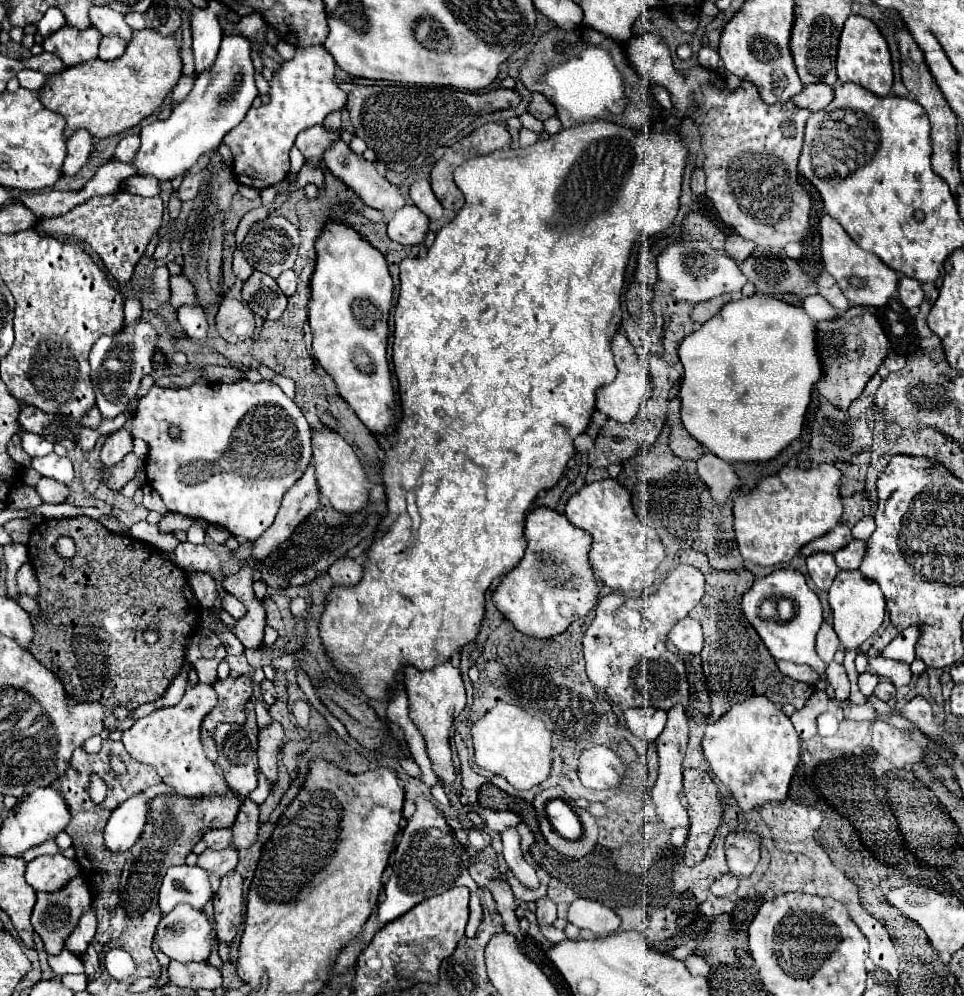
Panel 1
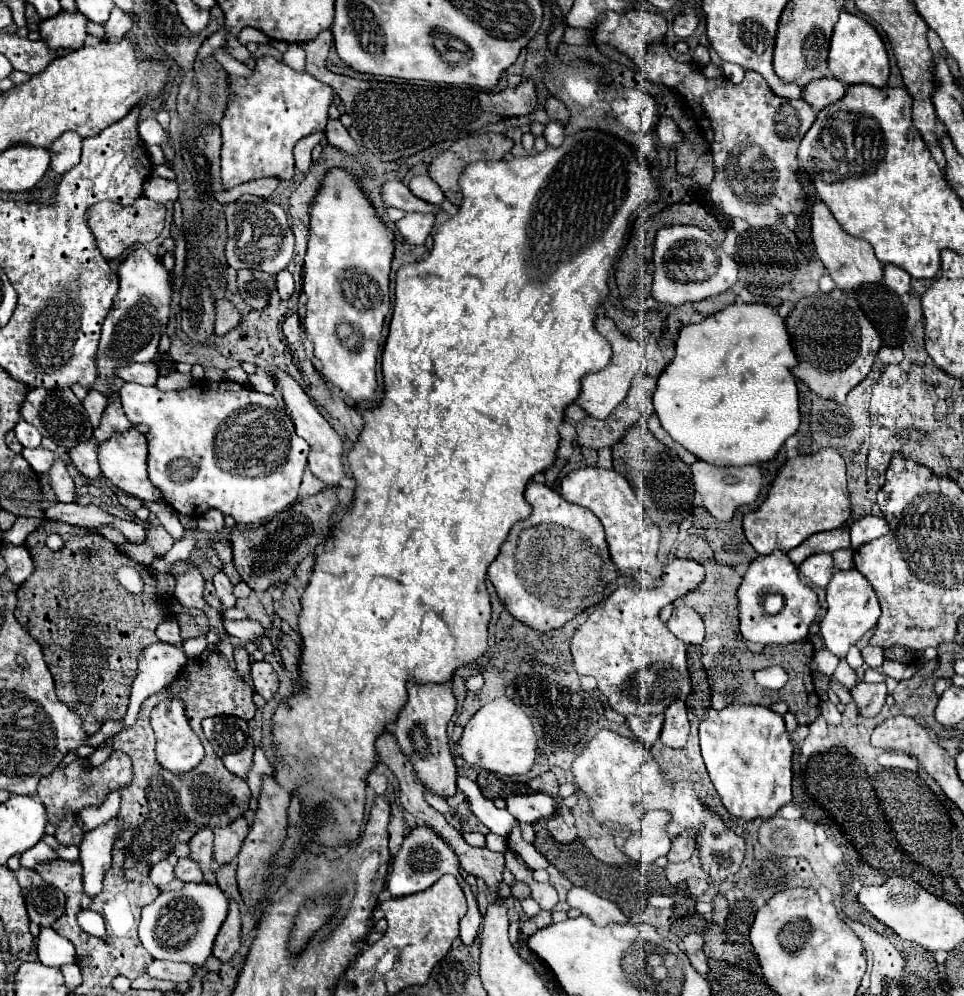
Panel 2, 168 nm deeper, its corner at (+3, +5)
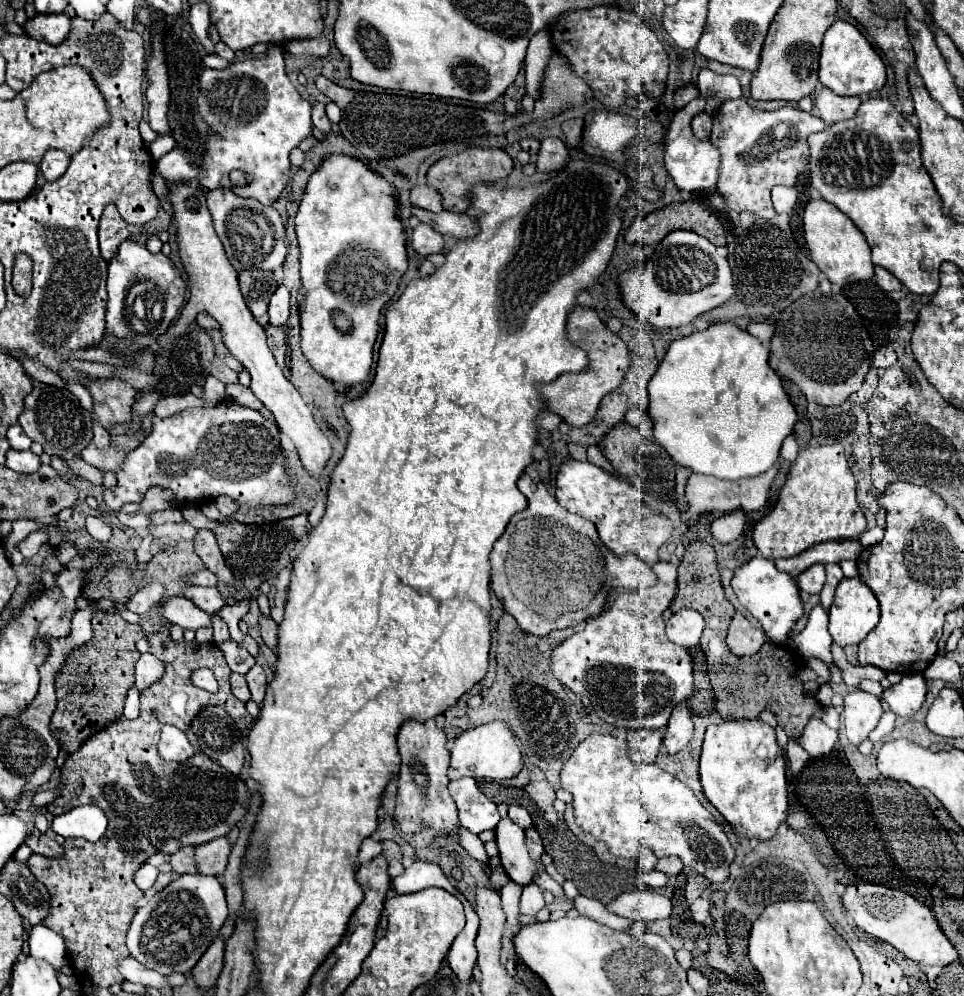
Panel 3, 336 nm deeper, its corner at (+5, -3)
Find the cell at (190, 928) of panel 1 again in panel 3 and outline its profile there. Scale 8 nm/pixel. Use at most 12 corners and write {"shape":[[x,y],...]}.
{"shape":[[183,874],[139,908],[131,956],[191,972],[227,920],[213,876]]}

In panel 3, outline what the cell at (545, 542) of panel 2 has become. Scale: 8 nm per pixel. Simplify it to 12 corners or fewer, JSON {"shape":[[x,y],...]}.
{"shape":[[543,482],[491,552],[491,588],[535,636],[599,616],[655,572],[617,558]]}

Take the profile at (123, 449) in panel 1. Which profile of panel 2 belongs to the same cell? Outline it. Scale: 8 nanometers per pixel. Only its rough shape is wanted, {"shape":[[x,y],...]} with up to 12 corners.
{"shape":[[117,392],[95,428],[97,442],[109,440],[115,432],[131,428]]}

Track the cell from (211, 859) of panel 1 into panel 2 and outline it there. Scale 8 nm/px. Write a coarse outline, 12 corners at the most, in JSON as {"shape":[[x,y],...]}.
{"shape":[[179,858],[175,878],[201,882],[203,874],[193,860]]}

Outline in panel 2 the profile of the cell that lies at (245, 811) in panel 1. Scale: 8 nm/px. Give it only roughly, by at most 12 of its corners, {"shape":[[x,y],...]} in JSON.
{"shape":[[245,818],[215,828],[213,860],[229,864],[249,832]]}

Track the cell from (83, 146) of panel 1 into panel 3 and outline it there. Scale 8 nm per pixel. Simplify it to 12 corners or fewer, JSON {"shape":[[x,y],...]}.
{"shape":[[49,150],[39,168],[49,182],[61,178],[71,164],[63,150]]}

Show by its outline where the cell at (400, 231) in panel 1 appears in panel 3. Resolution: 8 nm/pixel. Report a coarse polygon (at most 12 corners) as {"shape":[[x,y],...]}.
{"shape":[[429,224],[411,232],[411,246],[417,254],[429,256],[443,250],[443,236]]}

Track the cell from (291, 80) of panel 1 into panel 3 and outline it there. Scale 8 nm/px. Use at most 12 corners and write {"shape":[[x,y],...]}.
{"shape":[[283,50],[205,68],[197,104],[217,130],[203,176],[181,146],[155,164],[205,190],[241,170],[273,204],[289,152],[313,134]]}

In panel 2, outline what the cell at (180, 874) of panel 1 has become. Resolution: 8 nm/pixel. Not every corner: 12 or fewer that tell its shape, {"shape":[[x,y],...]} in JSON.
{"shape":[[167,860],[151,866],[149,878],[155,886],[167,886],[173,866]]}

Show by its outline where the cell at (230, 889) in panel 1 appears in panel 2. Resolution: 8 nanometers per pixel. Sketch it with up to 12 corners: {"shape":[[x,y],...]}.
{"shape":[[229,900],[229,914],[219,930],[213,956],[229,962],[239,950],[241,912]]}

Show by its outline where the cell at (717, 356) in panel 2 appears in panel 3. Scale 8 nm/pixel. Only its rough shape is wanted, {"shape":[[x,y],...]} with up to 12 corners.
{"shape":[[733,322],[649,382],[677,464],[753,478],[797,422],[769,348]]}

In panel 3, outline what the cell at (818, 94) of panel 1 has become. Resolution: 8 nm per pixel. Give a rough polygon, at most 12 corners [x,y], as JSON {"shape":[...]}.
{"shape":[[821,88],[815,112],[827,126],[853,118],[861,100]]}

